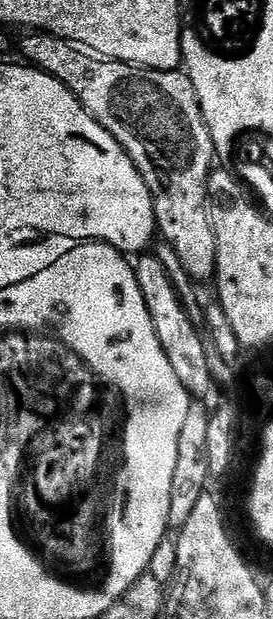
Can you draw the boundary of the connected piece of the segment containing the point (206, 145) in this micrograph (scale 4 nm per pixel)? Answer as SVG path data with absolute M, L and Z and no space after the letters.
M34 30L23 36L25 59L61 80L82 103L82 109L130 155L150 187L157 231L175 248L184 270L198 282L213 281L218 271L218 246L206 200L216 153L190 77L182 70L155 70L107 60L51 32Z

